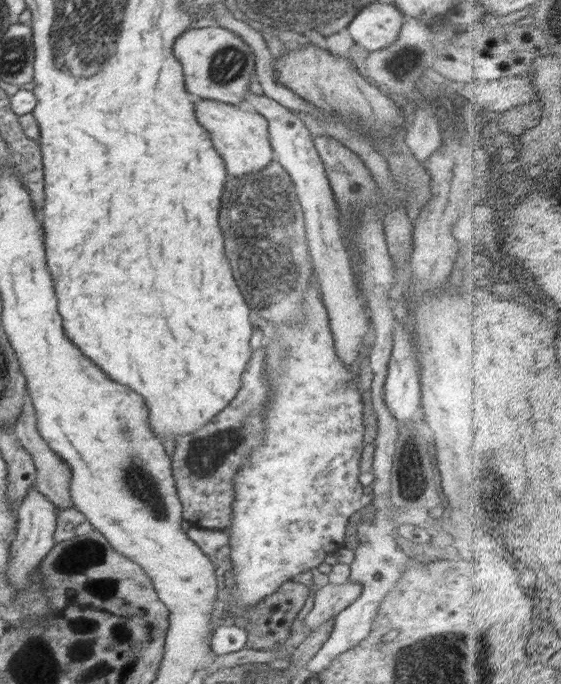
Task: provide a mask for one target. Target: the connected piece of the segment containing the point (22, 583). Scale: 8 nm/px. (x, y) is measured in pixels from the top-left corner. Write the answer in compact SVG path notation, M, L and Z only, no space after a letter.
M32 484L16 514L17 529L15 539L11 542L9 569L5 577L9 580L9 585L14 587L19 593L22 589L30 587L29 576L37 570L43 558L57 544L54 540L54 533L57 527L57 513L55 504L50 502L41 492L38 492L38 489Z

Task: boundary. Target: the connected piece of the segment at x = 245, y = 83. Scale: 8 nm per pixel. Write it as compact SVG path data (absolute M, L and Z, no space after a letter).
M202 24L195 29L186 29L174 41L172 54L182 65L186 90L194 99L238 105L250 94L249 85L255 78L256 58L250 46L231 30Z

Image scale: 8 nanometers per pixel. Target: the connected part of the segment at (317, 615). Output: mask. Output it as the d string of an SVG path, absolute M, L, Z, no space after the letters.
M349 581L338 585L329 582L321 587L314 596L314 609L308 616L307 624L314 629L314 626L336 618L356 601L362 589L359 582Z

